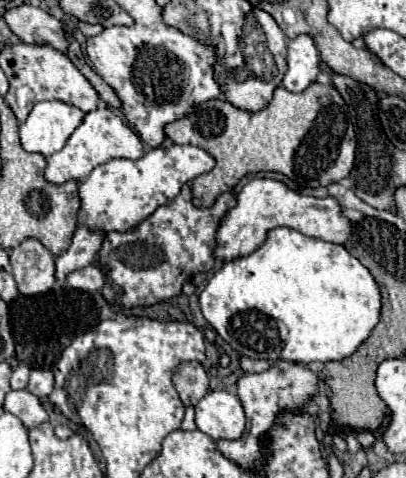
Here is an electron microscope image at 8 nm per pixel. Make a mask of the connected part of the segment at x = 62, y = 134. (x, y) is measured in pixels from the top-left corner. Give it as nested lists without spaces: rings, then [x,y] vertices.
[[[43,101],[43,103],[37,103],[33,107],[33,111],[29,113],[27,121],[21,123],[21,127],[19,127],[21,145],[29,153],[41,153],[43,157],[49,157],[49,155],[53,155],[55,151],[59,151],[65,145],[69,135],[83,123],[83,117],[85,117],[85,113],[79,107],[69,105],[65,101]]]

